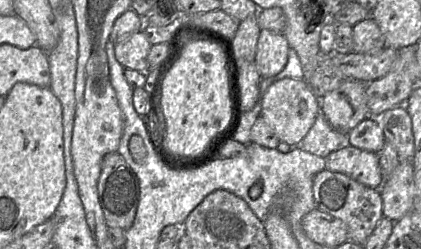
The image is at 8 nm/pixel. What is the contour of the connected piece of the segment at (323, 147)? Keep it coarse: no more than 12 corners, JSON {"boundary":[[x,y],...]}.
{"boundary":[[320,112],[296,147],[325,158],[350,145]]}

